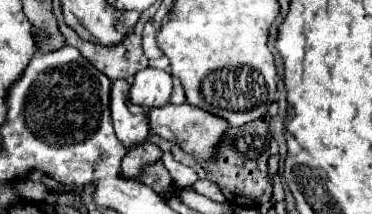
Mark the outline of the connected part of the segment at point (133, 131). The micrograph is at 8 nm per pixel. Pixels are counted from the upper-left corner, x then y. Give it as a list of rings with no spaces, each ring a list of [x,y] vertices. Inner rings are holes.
[[[117,79],[111,83],[111,117],[119,141],[129,149],[147,139],[149,109],[137,107],[129,99],[129,83]]]

